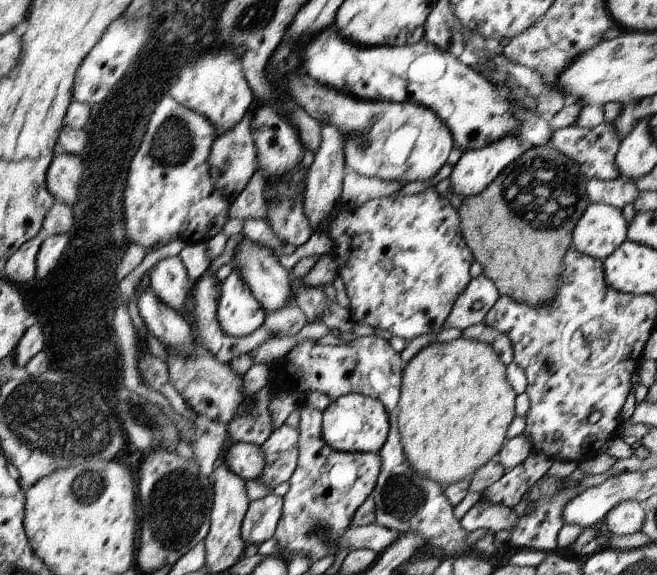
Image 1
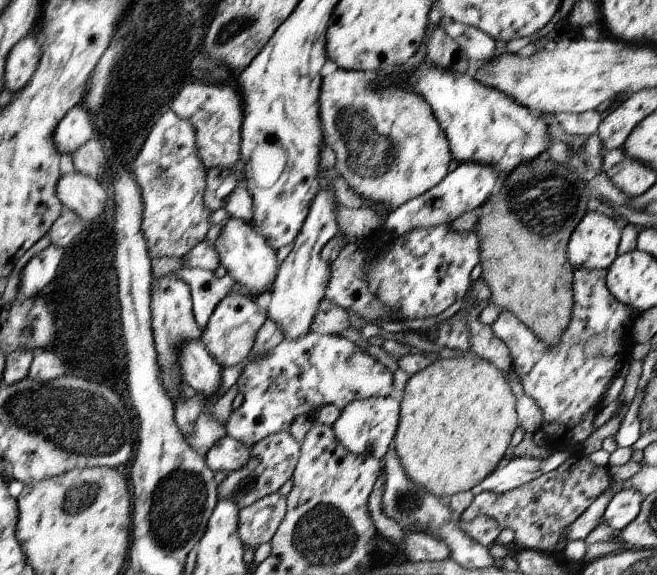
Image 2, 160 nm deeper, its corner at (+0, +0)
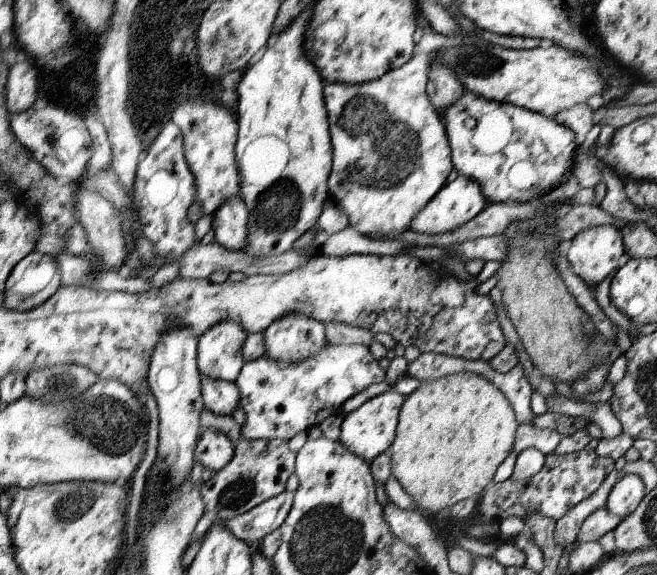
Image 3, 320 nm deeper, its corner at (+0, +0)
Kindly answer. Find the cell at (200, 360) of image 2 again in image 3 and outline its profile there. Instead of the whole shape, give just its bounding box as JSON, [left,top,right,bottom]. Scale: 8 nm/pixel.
[202,377,241,416]

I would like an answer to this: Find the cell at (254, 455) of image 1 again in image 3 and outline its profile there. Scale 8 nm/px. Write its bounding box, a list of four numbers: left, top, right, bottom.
[196,429,235,471]

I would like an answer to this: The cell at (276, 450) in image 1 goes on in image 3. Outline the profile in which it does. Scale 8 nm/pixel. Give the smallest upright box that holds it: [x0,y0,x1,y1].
[201,438,297,522]

